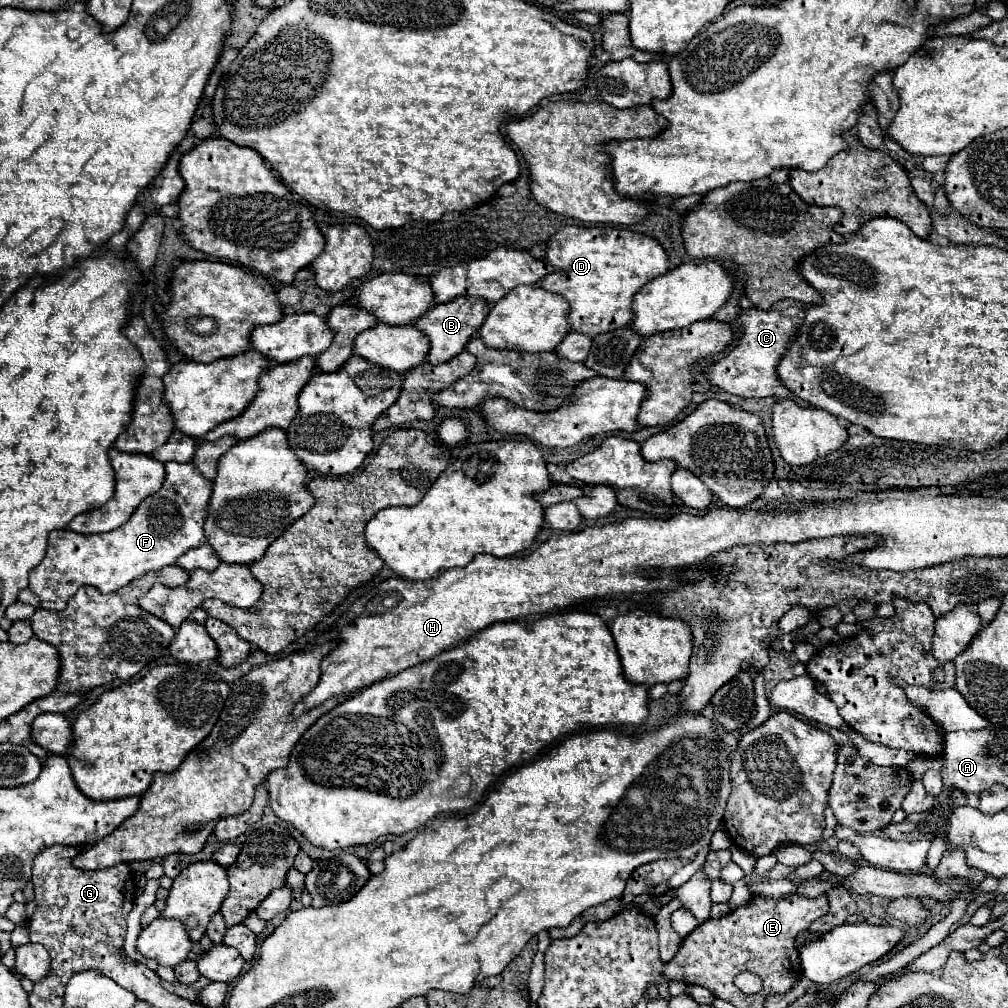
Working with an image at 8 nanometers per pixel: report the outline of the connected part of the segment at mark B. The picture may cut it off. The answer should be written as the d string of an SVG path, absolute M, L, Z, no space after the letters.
M459 298L447 304L435 304L431 310L425 312L425 316L421 316L419 320L415 320L415 326L419 326L419 330L427 332L429 340L431 340L431 350L427 356L427 362L431 364L443 364L451 358L455 358L457 354L461 354L467 346L467 342L471 340L471 336L479 334L479 328L483 326L485 318L489 314L489 304L483 298Z

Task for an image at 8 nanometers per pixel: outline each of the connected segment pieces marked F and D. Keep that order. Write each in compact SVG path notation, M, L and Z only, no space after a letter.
M167 462L165 470L167 470L167 478L161 486L161 492L145 498L141 506L135 510L135 514L117 530L111 530L105 534L77 534L65 528L49 534L47 554L41 560L41 564L31 570L31 578L29 578L29 588L41 598L41 608L63 610L67 600L85 584L95 586L103 594L115 592L147 572L175 564L177 558L185 554L189 548L197 548L207 542L203 524L207 518L207 508L209 508L209 498L213 488L211 480L205 480L205 476L195 468L193 462L187 462L187 464Z
M567 226L567 228L563 228L563 232L557 232L549 240L549 250L547 250L545 260L549 260L549 264L553 264L557 268L557 272L547 274L547 278L543 278L539 282L539 286L543 290L557 292L557 294L565 296L569 300L569 306L571 306L571 312L569 312L571 330L583 332L591 338L597 336L597 334L615 330L615 328L629 326L635 318L635 312L631 308L633 296L649 280L653 280L657 276L663 276L669 270L667 252L663 250L663 246L655 238L639 234L639 232L631 232L631 230L609 228L609 226L601 226L601 228Z

